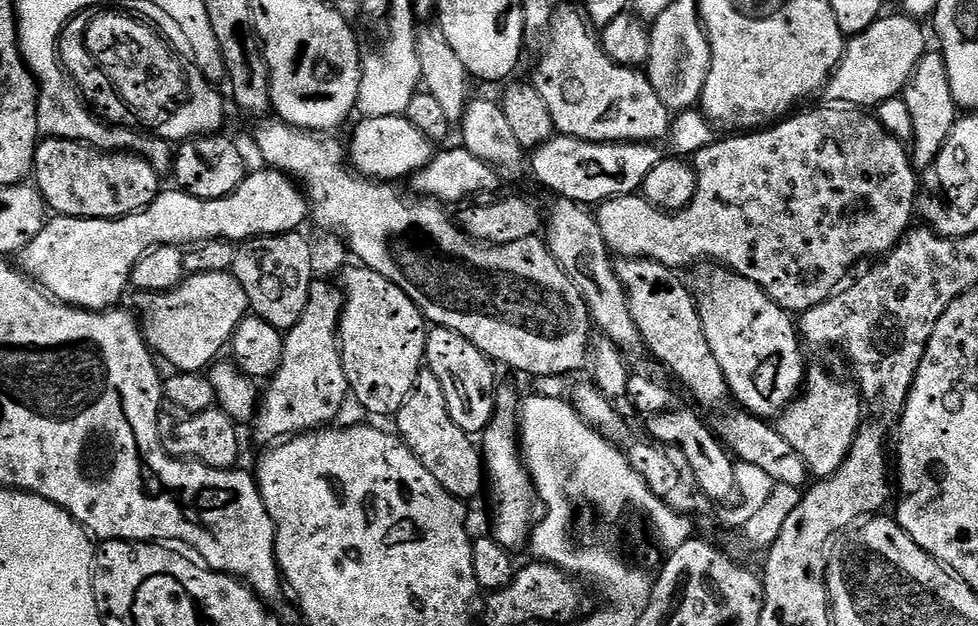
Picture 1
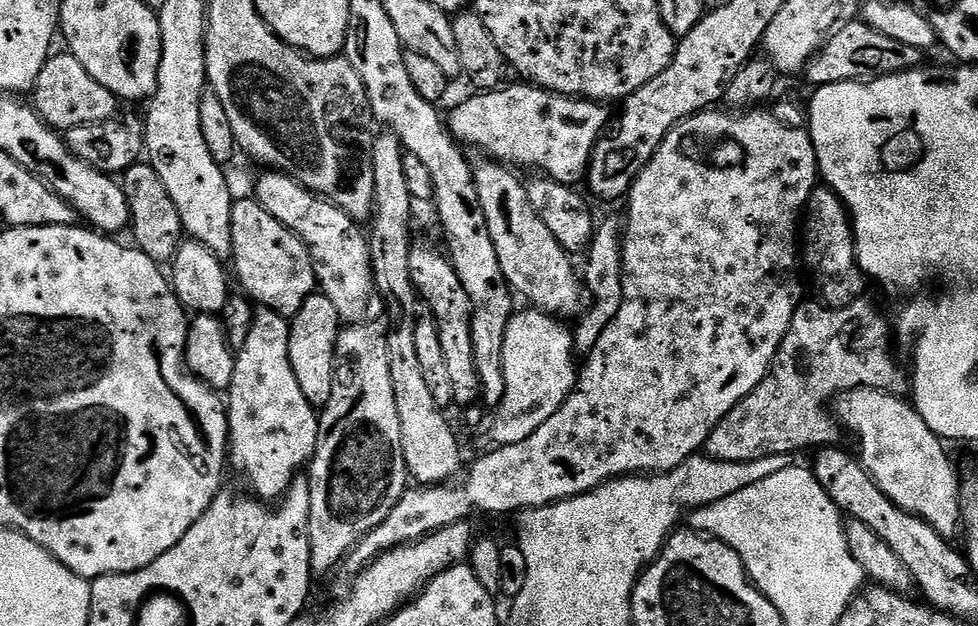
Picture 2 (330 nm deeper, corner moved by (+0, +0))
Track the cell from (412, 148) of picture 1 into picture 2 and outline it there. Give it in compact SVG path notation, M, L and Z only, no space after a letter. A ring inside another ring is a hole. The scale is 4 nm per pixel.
M515 82L509 83L503 88L498 88L494 92L482 92L477 91L476 96L472 96L469 100L464 100L456 109L452 112L452 117L447 117L446 127L453 136L456 137L457 141L461 145L467 146L469 149L477 148L478 151L484 152L485 157L491 158L505 166L515 166L517 169L520 168L537 168L535 170L537 173L543 174L552 180L556 180L560 184L575 185L575 180L585 175L588 170L588 159L592 156L592 151L596 148L596 143L600 140L600 137L605 135L606 129L609 127L608 124L608 112L603 103L586 100L578 96L560 96L556 92L547 92L545 88L535 87L527 82L516 82L520 84L515 84Z

